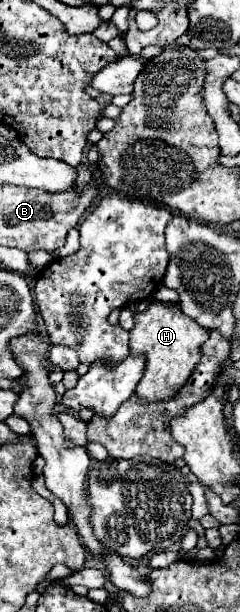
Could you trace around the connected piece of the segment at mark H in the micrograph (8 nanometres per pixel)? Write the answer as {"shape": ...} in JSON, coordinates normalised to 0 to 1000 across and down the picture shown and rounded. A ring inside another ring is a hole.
{"shape":[[[621,492],[621,502],[596,511],[563,515],[563,534],[546,538],[538,570],[554,580],[596,577],[613,580],[604,590],[604,609],[596,619],[571,629],[571,645],[604,655],[663,655],[704,652],[704,645],[729,645],[746,629],[763,629],[804,600],[829,593],[838,583],[838,560],[871,554],[871,538],[838,534],[754,508],[754,498],[688,498],[654,492]]]}

